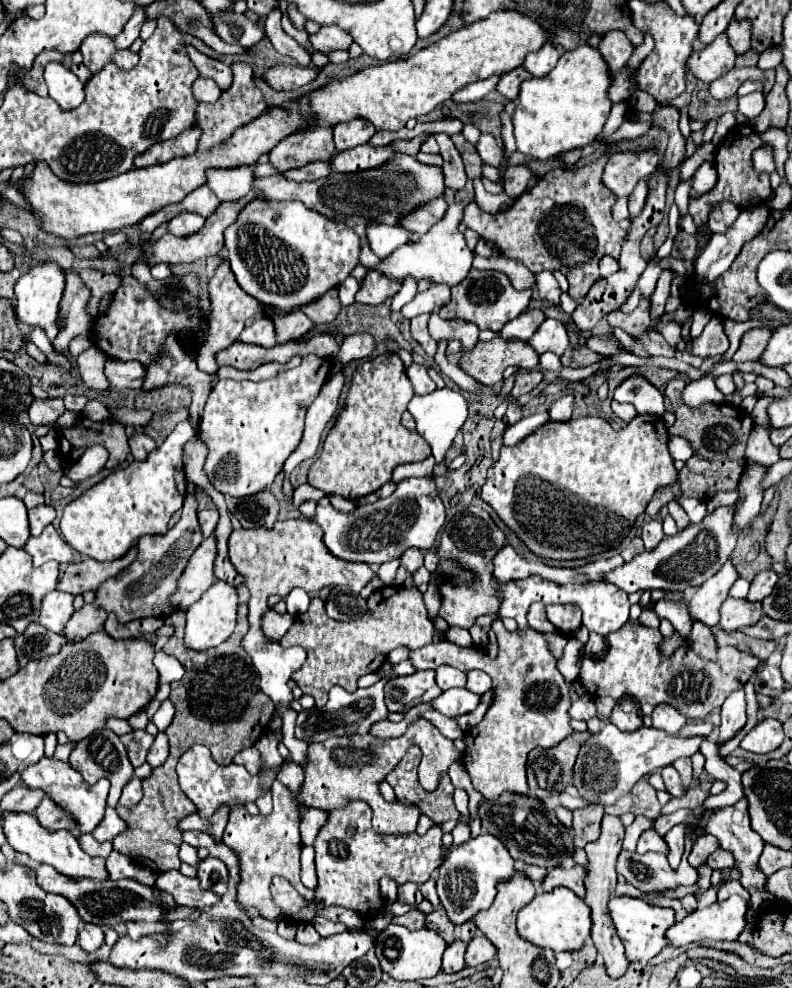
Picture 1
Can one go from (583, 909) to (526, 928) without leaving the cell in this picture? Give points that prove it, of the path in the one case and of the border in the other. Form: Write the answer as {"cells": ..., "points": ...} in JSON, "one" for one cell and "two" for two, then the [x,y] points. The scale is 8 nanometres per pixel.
{"cells":"one","points":[[554,915]]}

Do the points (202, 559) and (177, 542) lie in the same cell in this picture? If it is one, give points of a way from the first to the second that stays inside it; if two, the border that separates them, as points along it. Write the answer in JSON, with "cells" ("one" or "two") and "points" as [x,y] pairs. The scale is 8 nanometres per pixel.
{"cells":"two","points":[[174,613],[169,600],[174,591],[176,591],[178,577],[182,575],[190,557],[205,538]]}

